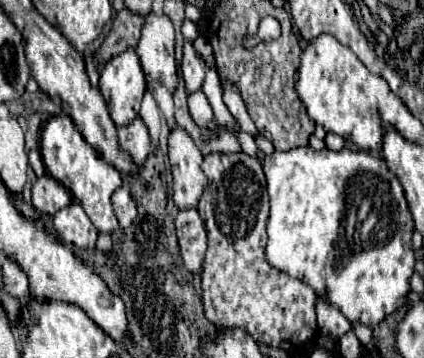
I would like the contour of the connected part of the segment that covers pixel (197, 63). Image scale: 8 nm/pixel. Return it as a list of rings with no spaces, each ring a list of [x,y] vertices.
[[[185,42],[183,60],[181,60],[181,72],[183,72],[183,80],[185,80],[187,94],[197,92],[201,88],[201,84],[203,84],[203,78],[205,78],[205,62],[193,50],[191,42]]]

